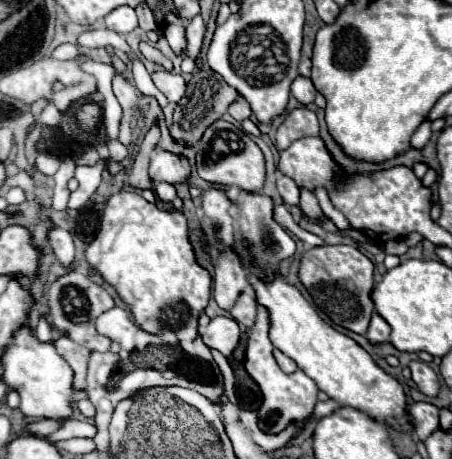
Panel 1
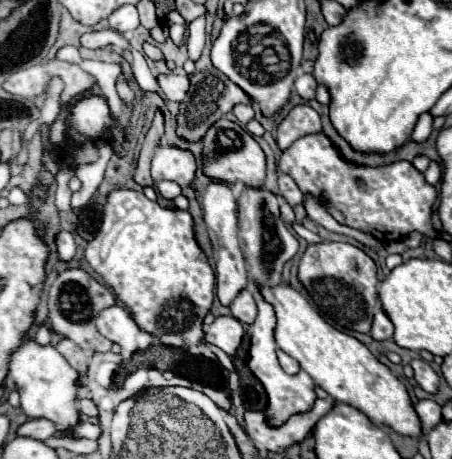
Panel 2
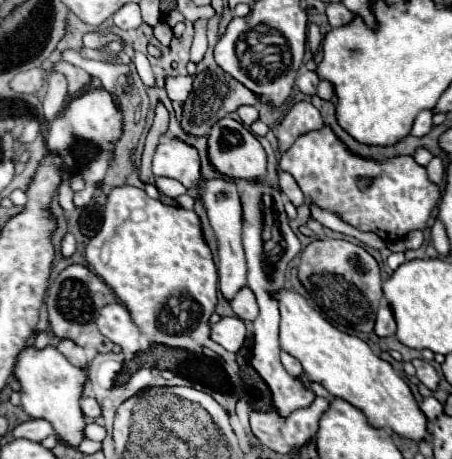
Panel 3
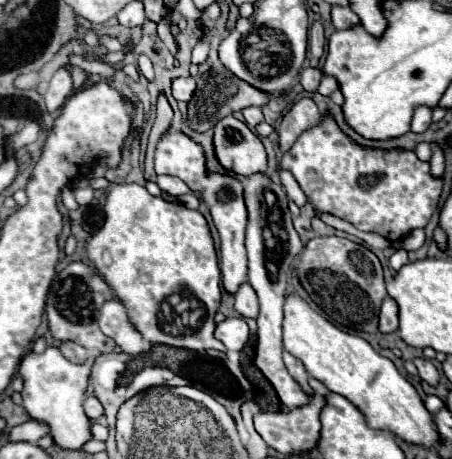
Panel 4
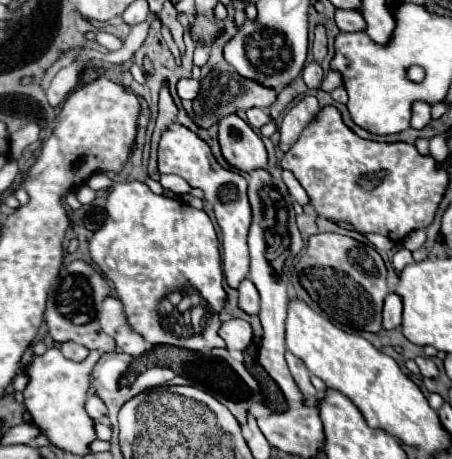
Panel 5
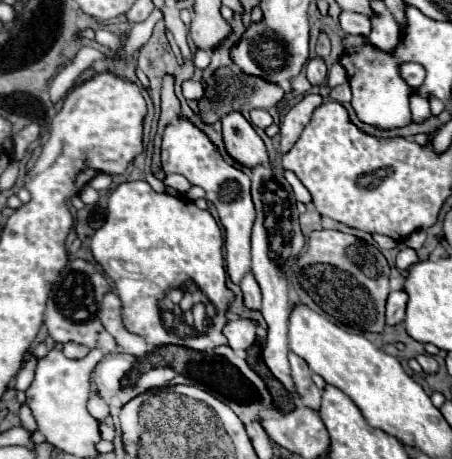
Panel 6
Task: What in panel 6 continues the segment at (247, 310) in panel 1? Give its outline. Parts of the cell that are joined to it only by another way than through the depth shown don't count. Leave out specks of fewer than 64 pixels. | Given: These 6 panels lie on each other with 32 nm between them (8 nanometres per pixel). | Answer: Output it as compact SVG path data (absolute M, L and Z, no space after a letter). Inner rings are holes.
M248 272L242 282L240 282L240 290L242 290L242 300L244 300L244 306L250 308L250 310L258 310L260 308L260 302L262 302L262 296L260 296L260 288L252 276L252 272Z

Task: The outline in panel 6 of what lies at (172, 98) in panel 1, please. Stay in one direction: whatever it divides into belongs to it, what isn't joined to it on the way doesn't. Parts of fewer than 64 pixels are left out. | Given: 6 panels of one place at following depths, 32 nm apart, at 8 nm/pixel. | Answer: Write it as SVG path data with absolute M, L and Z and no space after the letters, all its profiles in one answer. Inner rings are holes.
M186 80L182 82L182 94L186 100L198 100L204 94L204 88L198 80Z

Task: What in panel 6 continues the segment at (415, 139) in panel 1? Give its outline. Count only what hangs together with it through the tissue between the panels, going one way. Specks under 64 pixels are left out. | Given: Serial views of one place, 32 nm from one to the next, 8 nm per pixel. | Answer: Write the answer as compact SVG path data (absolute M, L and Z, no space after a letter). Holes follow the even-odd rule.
M412 94L410 108L412 108L412 120L416 124L422 124L428 118L428 114L430 114L430 104L422 96L418 96L418 94Z

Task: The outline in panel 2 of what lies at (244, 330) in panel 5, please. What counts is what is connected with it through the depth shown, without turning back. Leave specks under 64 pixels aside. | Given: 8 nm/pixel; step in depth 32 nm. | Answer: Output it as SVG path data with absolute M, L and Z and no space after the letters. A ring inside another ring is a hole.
M218 316L208 326L204 342L218 346L228 356L234 356L236 348L242 342L242 336L244 336L244 328L242 328L242 324L234 316Z

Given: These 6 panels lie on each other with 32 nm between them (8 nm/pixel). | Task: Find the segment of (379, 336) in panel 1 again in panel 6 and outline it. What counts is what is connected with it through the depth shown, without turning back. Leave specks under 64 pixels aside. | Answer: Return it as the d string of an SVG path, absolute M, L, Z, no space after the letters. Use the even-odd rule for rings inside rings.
M394 290L390 292L388 300L386 300L386 326L396 326L404 320L404 312L406 312L406 294L402 290Z

